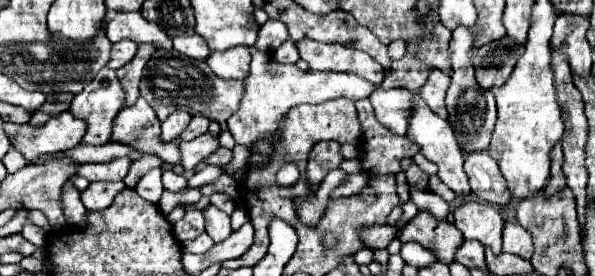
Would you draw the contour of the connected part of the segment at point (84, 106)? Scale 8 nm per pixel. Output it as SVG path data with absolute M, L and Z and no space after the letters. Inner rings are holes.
M107 66L101 68L97 72L97 76L87 84L87 88L83 88L83 92L75 94L71 108L69 108L77 118L83 118L87 122L87 136L83 136L83 144L93 144L93 146L107 144L111 140L113 120L123 106L125 106L125 92L123 92L123 86L119 84L115 70L111 70Z

